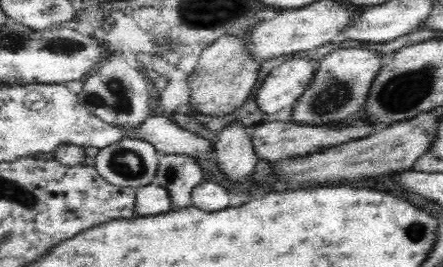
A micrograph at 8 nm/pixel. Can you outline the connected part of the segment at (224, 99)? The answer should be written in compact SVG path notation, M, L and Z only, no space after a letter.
M221 36L210 44L197 57L195 70L189 75L188 81L191 89L191 108L197 114L205 116L227 116L247 101L260 71L261 60L254 60L245 51L244 37Z

